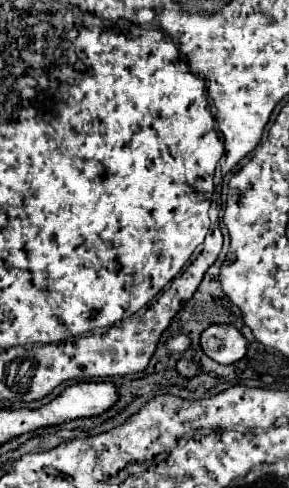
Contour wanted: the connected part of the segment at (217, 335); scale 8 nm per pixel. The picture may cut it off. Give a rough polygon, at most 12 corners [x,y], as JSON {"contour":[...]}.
{"contour":[[229,324],[201,334],[203,352],[219,364],[247,354],[243,334]]}

